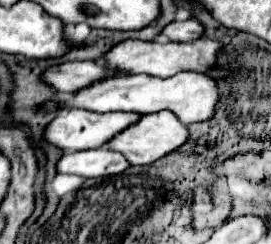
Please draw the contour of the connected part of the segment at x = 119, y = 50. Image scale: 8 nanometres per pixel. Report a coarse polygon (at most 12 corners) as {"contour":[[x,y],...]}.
{"contour":[[128,39],[104,55],[112,71],[172,77],[218,67],[216,39]]}

